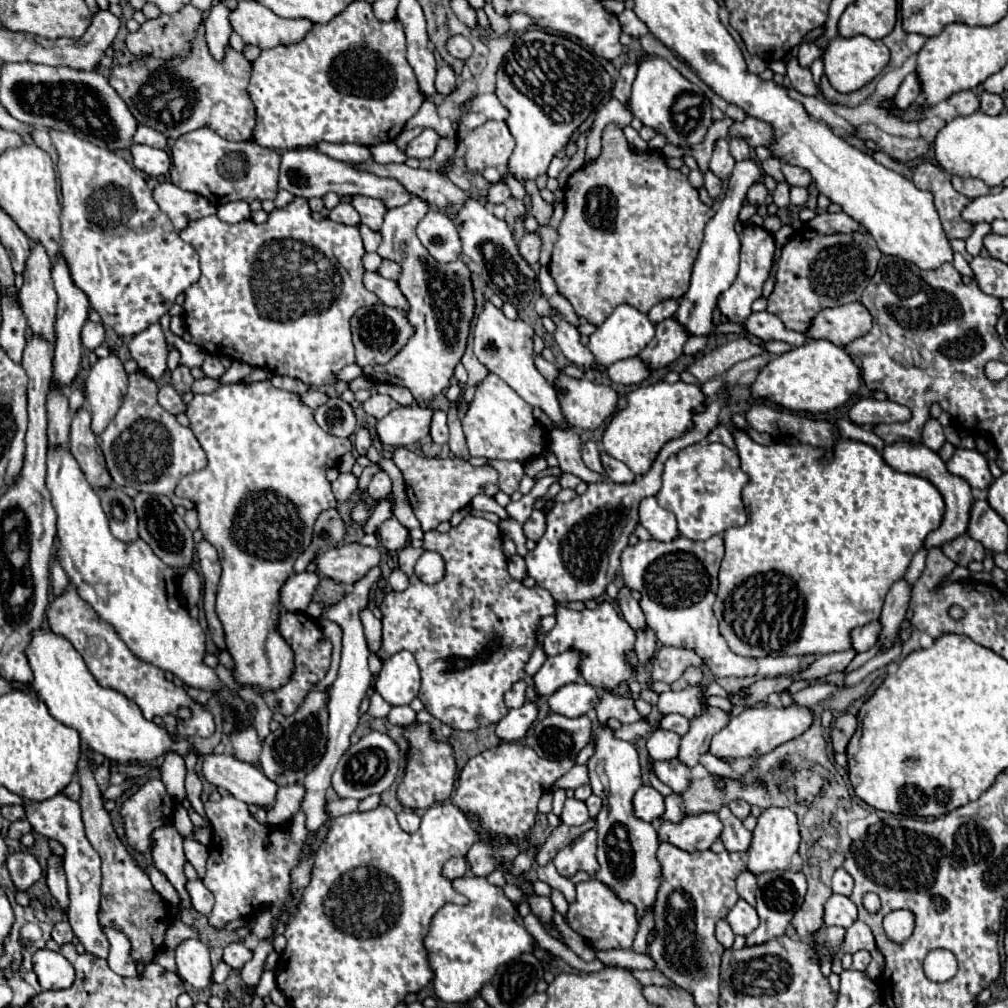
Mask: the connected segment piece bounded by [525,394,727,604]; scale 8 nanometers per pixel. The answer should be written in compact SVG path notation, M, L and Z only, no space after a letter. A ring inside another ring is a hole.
M721 394L717 402L707 404L707 410L703 414L695 414L693 428L683 434L677 440L671 440L663 446L659 452L655 464L651 470L643 476L639 476L635 482L629 484L617 484L617 482L595 482L589 484L587 492L581 496L575 496L567 504L555 502L555 506L547 512L547 532L537 542L535 550L531 550L525 556L527 572L531 578L537 580L537 584L553 594L553 598L563 602L573 600L595 600L605 592L605 586L609 584L609 552L613 546L621 544L623 538L627 538L633 532L633 526L637 524L637 508L639 502L647 496L655 496L661 488L661 470L665 460L679 452L681 448L699 442L709 434L711 428L719 422L719 412L725 404L727 396Z

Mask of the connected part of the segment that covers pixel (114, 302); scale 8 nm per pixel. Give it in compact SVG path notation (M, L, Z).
M49 130L53 146L59 152L59 180L61 180L61 234L65 256L73 282L87 294L91 308L95 308L105 326L111 326L119 336L135 336L147 326L155 324L169 308L175 298L183 294L199 278L197 252L179 238L173 230L167 214L161 212L147 188L145 176L135 170L129 162L111 150L93 146L69 132Z

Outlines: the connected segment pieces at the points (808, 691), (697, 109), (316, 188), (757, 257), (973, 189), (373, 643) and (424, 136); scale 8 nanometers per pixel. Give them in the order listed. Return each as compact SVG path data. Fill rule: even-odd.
M832 684L814 685L792 693L791 696L794 702L811 708L817 704L823 704L833 692L841 688Z
M647 56L639 62L639 72L633 82L633 94L629 98L631 112L643 122L643 126L653 128L657 134L667 138L667 144L679 148L693 148L703 142L711 118L711 102L697 84L683 78L669 62L657 56Z
M299 148L299 150L287 150L281 154L281 168L279 168L279 188L291 192L293 196L303 196L303 198L323 198L327 192L337 192L339 196L379 196L385 200L387 208L403 206L409 202L411 194L393 178L379 178L371 172L361 172L355 170L353 164L333 160L313 148Z
M745 226L743 232L739 234L741 238L741 266L739 266L739 274L735 278L735 282L719 296L719 310L721 314L725 314L725 318L729 322L735 324L743 324L747 320L747 316L751 314L751 304L755 298L761 296L763 284L769 276L771 270L771 262L773 262L773 252L775 252L775 242L773 236L761 228L761 226Z
M953 176L953 188L959 192L959 194L965 194L967 198L977 198L977 196L983 196L989 192L989 188L977 180L977 178L959 178L959 176Z
M365 608L361 612L361 622L365 626L365 638L369 644L371 652L379 652L381 650L381 620L377 620L369 608Z
M425 128L417 138L413 138L407 148L405 148L405 154L409 158L417 158L417 160L425 160L425 158L431 158L433 152L435 152L435 144L437 144L439 136L435 130L431 128Z

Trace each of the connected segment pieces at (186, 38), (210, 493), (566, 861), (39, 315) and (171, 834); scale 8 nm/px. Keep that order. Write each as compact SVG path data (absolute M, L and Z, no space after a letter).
M185 4L177 14L161 14L159 18L147 20L137 32L127 34L127 48L135 56L153 56L161 60L169 58L187 58L193 48L193 38L197 36L197 26L203 22L203 12L191 4Z
M263 380L263 382L253 382L249 386L243 386L243 384L227 384L227 386L221 386L219 390L211 392L211 394L195 394L195 398L191 400L191 404L187 406L187 418L189 418L189 428L193 430L193 434L197 436L199 444L203 446L203 450L207 452L207 468L199 470L199 472L193 472L193 474L187 474L175 488L175 494L181 496L181 498L187 498L195 504L197 512L199 512L199 528L205 536L205 540L209 540L217 552L219 552L219 560L221 560L221 566L223 566L223 574L221 574L221 580L219 580L219 592L217 592L217 616L223 624L223 630L225 630L225 644L227 644L227 650L235 662L233 666L233 678L237 684L245 686L245 688L253 688L253 690L279 690L281 686L285 686L285 682L289 682L289 674L293 674L293 650L291 646L285 642L285 638L281 638L281 634L277 634L277 614L281 612L281 588L283 584L287 582L287 578L293 574L293 564L295 560L305 552L305 548L311 544L311 534L313 534L313 524L317 520L317 516L323 512L323 510L329 510L329 508L335 508L337 500L331 492L331 484L329 480L325 478L325 472L333 466L337 466L337 462L341 460L341 456L345 452L351 452L353 444L349 438L337 438L337 436L331 436L327 434L325 430L321 430L313 418L313 410L309 406L305 406L301 402L301 398L293 392L287 392L287 390L279 390L275 388L269 380Z
M589 830L589 832L581 834L577 840L573 840L569 846L565 846L553 858L557 872L565 878L577 874L579 870L583 870L587 874L595 874L599 870L599 862L595 858L595 850L597 850L595 840L597 840L595 830Z
M35 244L23 272L23 288L19 290L23 314L31 326L31 332L45 342L55 342L55 310L57 292L51 280L51 258L41 244Z
M165 826L153 832L153 864L155 868L165 874L165 878L173 884L173 888L177 890L181 902L179 906L183 910L191 910L191 902L189 902L189 892L185 890L185 854L183 854L183 838L179 836L179 832L175 830L175 826Z

